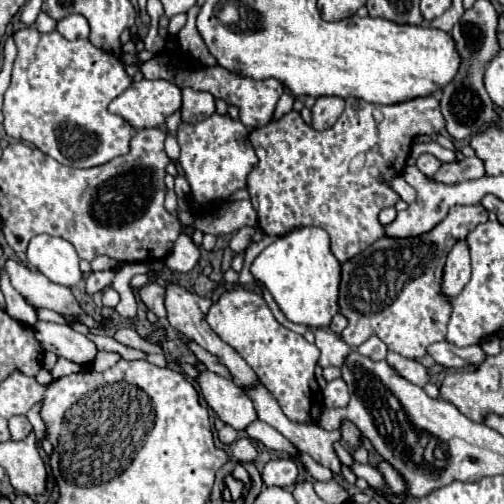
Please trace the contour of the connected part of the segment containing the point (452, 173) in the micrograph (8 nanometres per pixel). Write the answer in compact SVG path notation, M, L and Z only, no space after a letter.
M461 158L455 162L443 162L439 172L431 176L431 180L441 182L441 184L457 184L473 178L485 176L485 166L479 158Z

